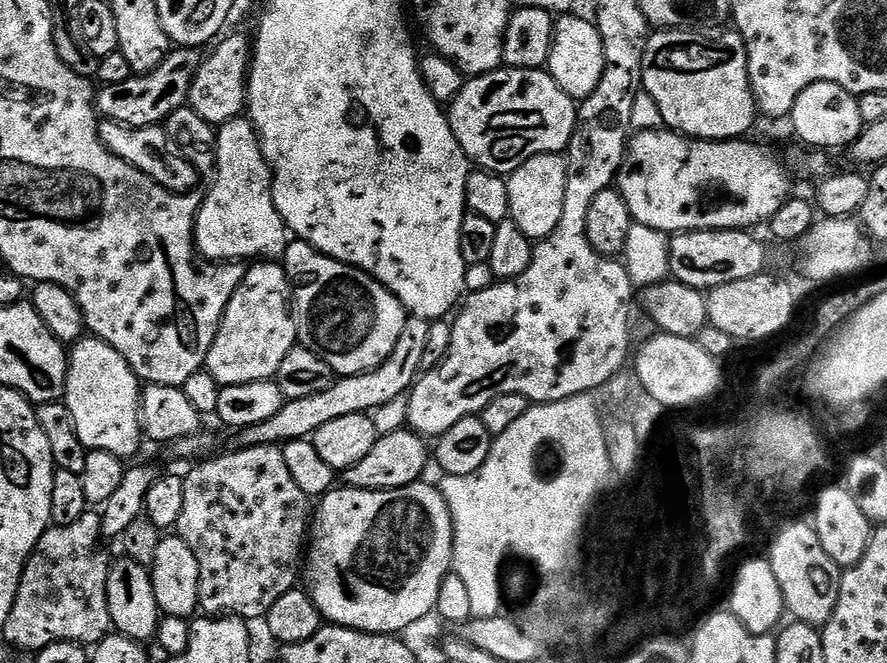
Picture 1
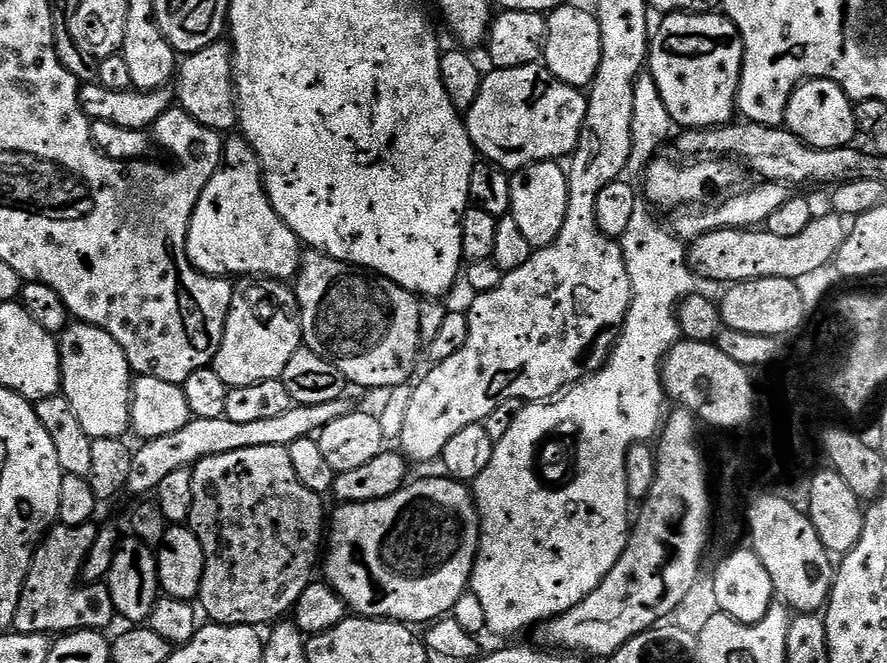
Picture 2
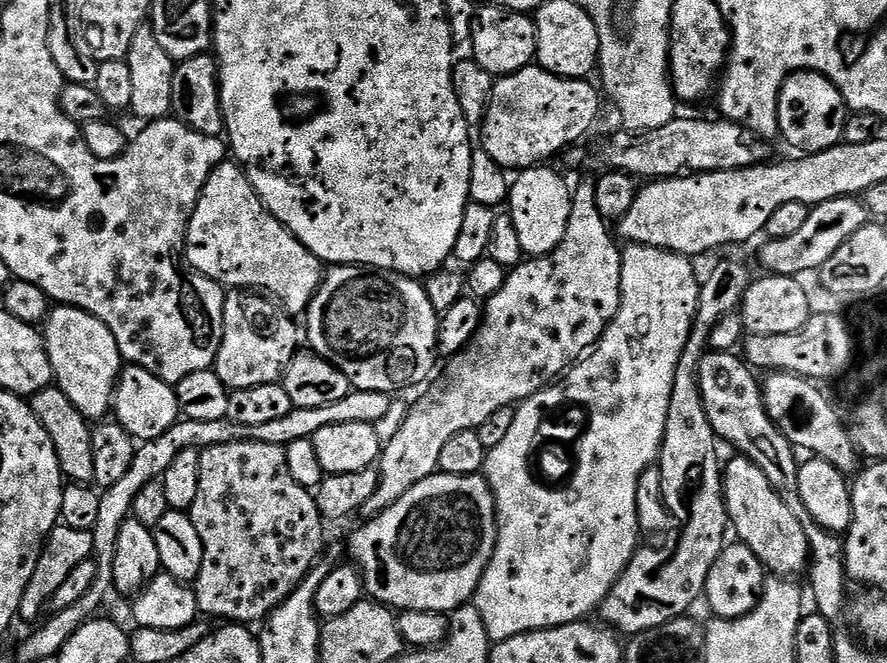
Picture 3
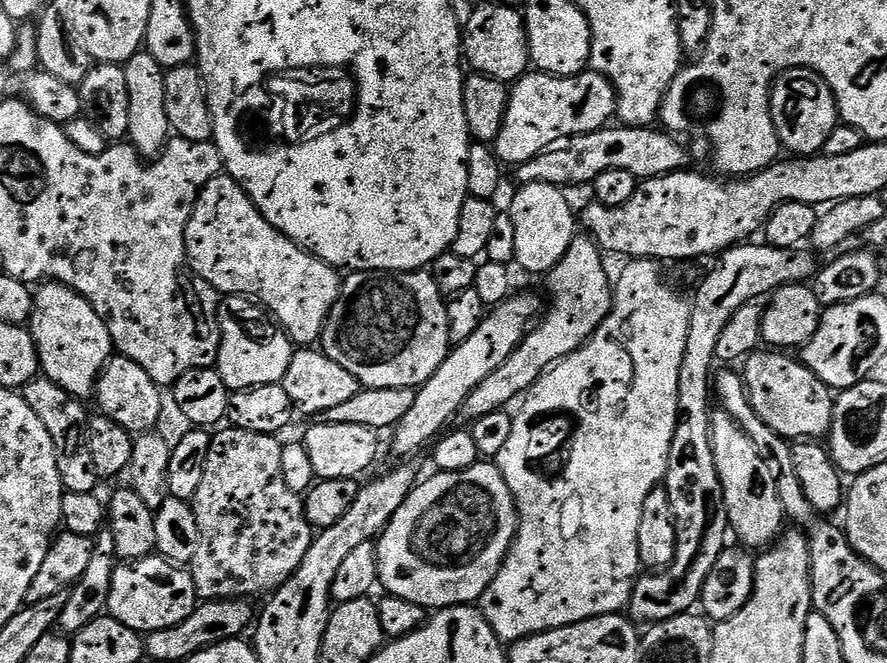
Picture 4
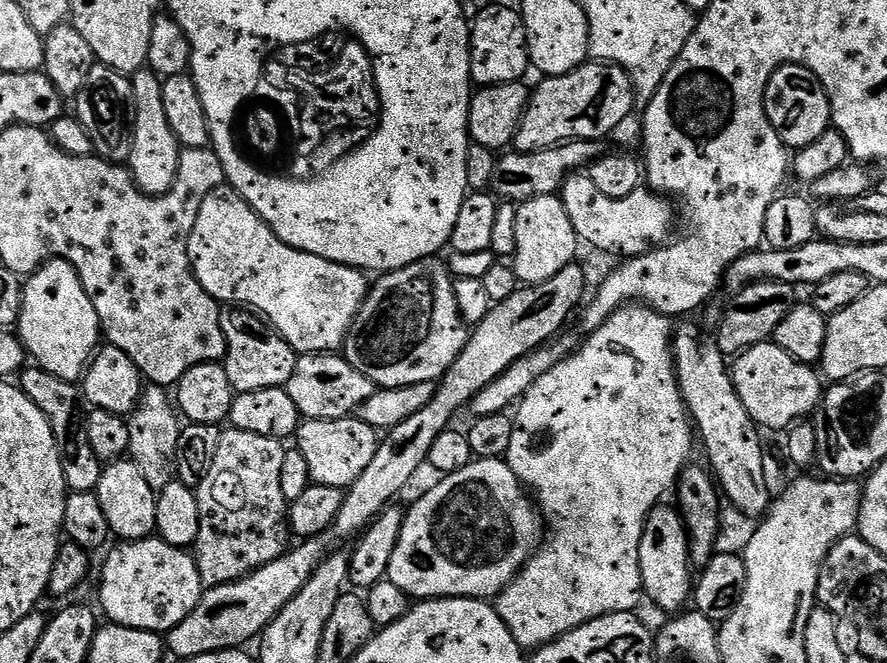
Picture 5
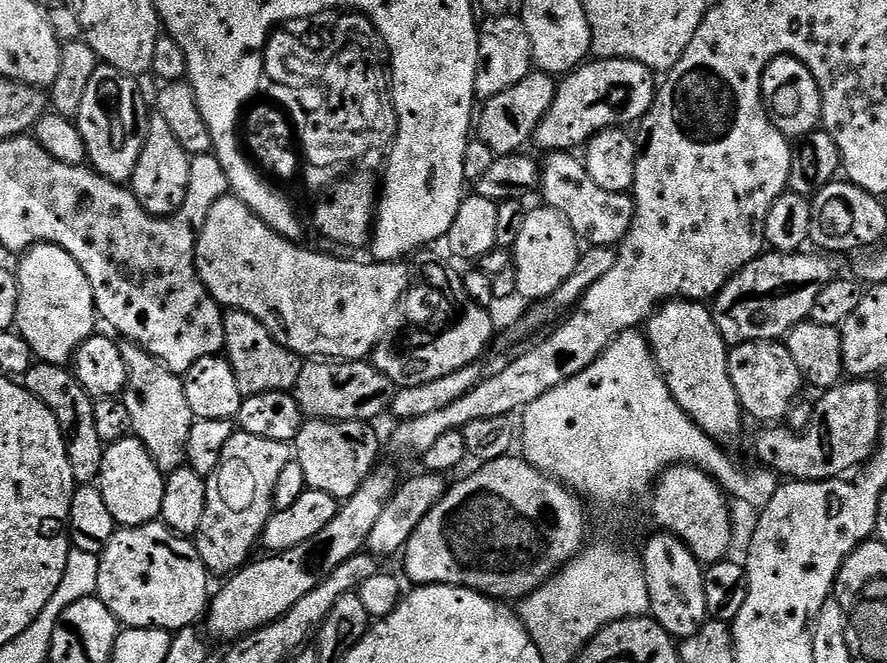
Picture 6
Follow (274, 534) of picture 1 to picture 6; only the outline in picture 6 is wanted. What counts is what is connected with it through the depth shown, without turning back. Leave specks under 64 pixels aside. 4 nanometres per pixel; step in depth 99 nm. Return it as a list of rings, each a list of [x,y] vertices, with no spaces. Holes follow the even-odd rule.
[[[239,430],[233,431],[230,442],[222,446],[222,458],[218,458],[218,466],[214,466],[214,470],[206,478],[206,510],[202,510],[202,522],[194,537],[198,558],[202,558],[209,573],[216,575],[217,572],[220,578],[227,578],[232,573],[239,572],[253,555],[252,547],[255,544],[257,547],[258,541],[264,535],[266,522],[274,511],[272,495],[278,482],[278,474],[286,470],[292,459],[294,452],[288,444],[274,442],[274,438],[257,438],[255,434],[246,434]]]

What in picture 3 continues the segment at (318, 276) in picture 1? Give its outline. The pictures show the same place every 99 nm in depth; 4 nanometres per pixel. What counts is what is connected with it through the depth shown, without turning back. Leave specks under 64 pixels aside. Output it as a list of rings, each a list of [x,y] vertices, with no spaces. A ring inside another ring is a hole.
[[[338,264],[325,271],[320,289],[314,294],[306,313],[306,344],[317,356],[326,358],[352,383],[355,390],[378,390],[400,394],[403,388],[420,384],[438,361],[436,343],[440,316],[430,306],[426,290],[419,279],[397,272],[381,272],[359,264]]]

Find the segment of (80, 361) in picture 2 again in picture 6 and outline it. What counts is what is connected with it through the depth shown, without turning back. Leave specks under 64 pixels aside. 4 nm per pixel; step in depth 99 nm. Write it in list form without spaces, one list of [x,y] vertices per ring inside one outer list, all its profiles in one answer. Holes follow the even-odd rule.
[[[35,244],[33,248],[29,248],[27,252],[19,257],[20,268],[15,269],[16,274],[16,322],[15,331],[19,332],[20,337],[30,346],[33,357],[37,361],[46,364],[63,364],[67,365],[73,359],[78,350],[78,346],[82,346],[82,342],[86,342],[86,338],[90,338],[97,331],[98,317],[96,314],[96,303],[94,302],[94,294],[90,290],[90,282],[86,282],[86,274],[82,274],[82,266],[78,266],[78,262],[74,262],[74,258],[70,258],[70,254],[66,254],[66,250],[62,250],[53,244]]]

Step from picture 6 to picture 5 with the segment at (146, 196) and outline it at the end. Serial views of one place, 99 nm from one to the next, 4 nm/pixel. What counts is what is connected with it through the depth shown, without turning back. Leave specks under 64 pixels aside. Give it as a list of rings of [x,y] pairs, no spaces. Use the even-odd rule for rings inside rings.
[[[151,70],[131,73],[132,93],[134,94],[134,142],[126,161],[126,167],[132,173],[132,180],[147,196],[161,196],[174,186],[181,147],[174,130],[170,130],[170,121],[166,118],[166,109],[162,103],[162,80]]]

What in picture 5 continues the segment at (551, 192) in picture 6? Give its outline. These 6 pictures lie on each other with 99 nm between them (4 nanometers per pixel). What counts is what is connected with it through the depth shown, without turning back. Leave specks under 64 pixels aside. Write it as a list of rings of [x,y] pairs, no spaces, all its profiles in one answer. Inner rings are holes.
[[[573,174],[564,181],[562,199],[577,241],[584,243],[585,240],[590,247],[609,252],[612,256],[645,256],[673,235],[673,201],[667,195],[644,186],[634,190],[634,194],[626,194],[626,198],[606,198],[606,194],[598,194],[598,186],[594,186],[586,174]]]

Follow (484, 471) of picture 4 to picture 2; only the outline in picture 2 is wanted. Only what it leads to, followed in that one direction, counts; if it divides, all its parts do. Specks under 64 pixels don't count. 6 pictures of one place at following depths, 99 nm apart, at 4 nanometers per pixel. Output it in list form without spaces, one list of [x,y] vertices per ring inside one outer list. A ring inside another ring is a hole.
[[[451,478],[444,480],[416,480],[405,483],[394,494],[374,502],[361,504],[340,504],[337,512],[330,516],[330,531],[326,536],[326,551],[322,556],[323,579],[344,600],[345,605],[355,615],[371,616],[377,620],[399,620],[409,626],[427,626],[441,616],[449,615],[455,609],[458,598],[462,598],[469,591],[472,582],[472,570],[476,561],[476,551],[480,549],[480,516],[476,513],[476,501],[467,483]]]

